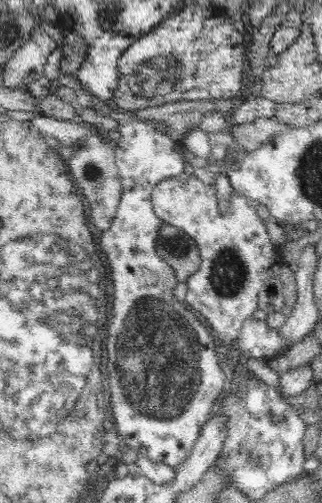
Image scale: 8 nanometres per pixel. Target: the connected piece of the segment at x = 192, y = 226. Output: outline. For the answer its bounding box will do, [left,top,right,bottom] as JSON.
[151,173,283,347]

